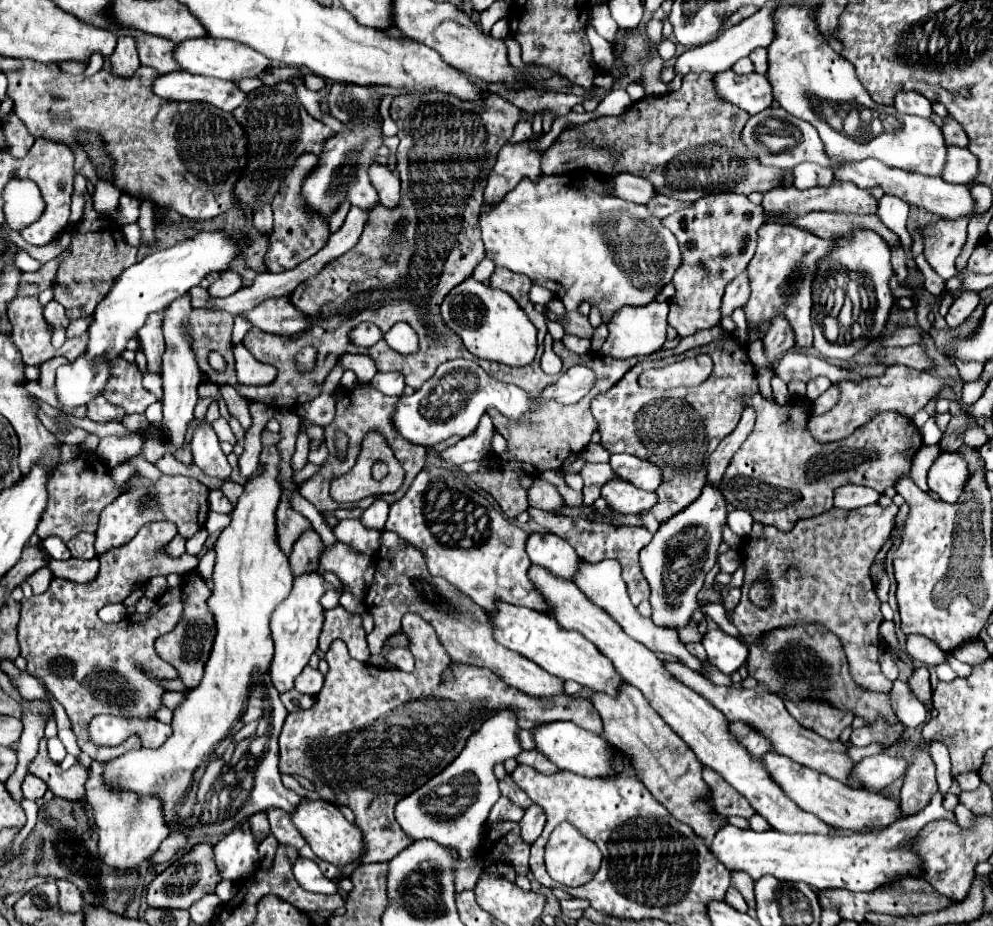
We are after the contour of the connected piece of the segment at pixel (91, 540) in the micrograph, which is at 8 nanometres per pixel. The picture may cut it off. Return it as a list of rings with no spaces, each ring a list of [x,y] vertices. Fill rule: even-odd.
[[[79,533],[77,539],[69,541],[67,547],[71,551],[73,557],[79,557],[79,559],[91,559],[95,557],[95,534],[93,533]]]

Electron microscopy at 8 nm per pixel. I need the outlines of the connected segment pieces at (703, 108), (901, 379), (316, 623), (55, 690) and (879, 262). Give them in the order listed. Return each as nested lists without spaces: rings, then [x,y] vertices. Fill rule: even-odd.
[[[689,73],[683,77],[679,91],[659,97],[649,95],[631,107],[617,117],[599,117],[583,123],[583,129],[577,129],[577,125],[565,129],[545,151],[543,173],[589,169],[589,173],[611,177],[613,173],[629,171],[651,181],[657,193],[689,203],[715,191],[749,195],[751,191],[767,193],[779,185],[783,171],[757,163],[739,141],[739,131],[747,123],[749,113],[717,99],[711,73]]]
[[[891,365],[891,367],[887,367],[885,375],[869,377],[859,385],[851,383],[851,381],[841,381],[839,383],[839,389],[841,389],[839,403],[831,411],[811,417],[807,421],[807,429],[815,441],[821,441],[821,443],[839,441],[839,439],[849,437],[857,427],[861,427],[863,423],[867,423],[869,419],[873,419],[875,415],[879,415],[883,411],[897,411],[905,417],[913,417],[931,399],[935,399],[939,395],[939,391],[945,387],[951,387],[949,377],[937,377],[935,373],[929,373],[929,371],[915,371],[905,365]]]
[[[319,571],[297,575],[293,579],[291,595],[275,609],[271,617],[271,635],[275,641],[275,655],[271,661],[271,681],[279,693],[289,691],[293,687],[295,677],[303,671],[311,653],[317,649],[317,639],[321,635],[325,621],[323,617],[325,609],[321,607],[319,599],[325,595],[325,591],[327,591],[327,583]]]
[[[159,521],[159,523],[147,523],[133,541],[125,543],[123,547],[117,549],[109,549],[109,553],[103,553],[99,557],[99,573],[93,581],[89,583],[75,583],[75,581],[67,581],[67,579],[53,579],[49,589],[41,595],[33,595],[31,599],[25,599],[21,603],[21,621],[19,621],[19,649],[21,649],[21,657],[27,659],[27,673],[31,673],[33,677],[41,677],[45,681],[45,685],[49,687],[49,691],[55,695],[55,699],[65,707],[69,721],[71,721],[71,729],[77,737],[77,743],[81,747],[83,753],[91,755],[95,761],[109,761],[115,759],[131,749],[137,749],[141,745],[139,737],[133,735],[129,737],[125,743],[121,743],[117,747],[117,751],[113,749],[105,749],[105,747],[97,747],[93,743],[89,743],[87,739],[87,723],[93,715],[99,713],[109,713],[109,715],[125,715],[125,717],[137,717],[137,719],[149,719],[155,717],[157,709],[163,705],[163,685],[159,681],[163,679],[177,679],[177,669],[173,669],[169,663],[165,663],[153,649],[153,643],[159,635],[165,635],[169,631],[173,631],[177,627],[179,617],[183,615],[183,593],[179,587],[169,589],[167,593],[163,593],[163,599],[157,599],[157,607],[153,609],[151,615],[135,615],[135,617],[127,617],[127,621],[119,621],[113,625],[103,623],[97,617],[97,611],[111,603],[117,601],[121,603],[127,595],[131,595],[135,589],[143,589],[149,579],[153,575],[169,575],[169,573],[177,573],[183,575],[187,573],[191,567],[195,567],[199,563],[197,557],[193,555],[181,555],[177,559],[161,555],[159,551],[163,549],[163,545],[167,545],[173,537],[177,535],[177,529],[173,523],[169,521]]]
[[[859,229],[853,237],[849,239],[835,239],[835,249],[831,253],[831,257],[825,257],[819,261],[819,269],[817,269],[817,281],[813,283],[813,309],[815,309],[815,319],[813,319],[813,333],[815,333],[815,349],[829,361],[851,361],[861,349],[865,349],[869,343],[873,343],[875,339],[879,339],[879,335],[883,333],[887,319],[889,319],[889,311],[893,307],[893,295],[889,291],[889,277],[893,273],[891,263],[889,263],[889,247],[887,243],[873,231],[865,231]],[[855,279],[859,285],[859,311],[853,309],[853,323],[849,327],[847,339],[839,339],[837,343],[827,341],[825,333],[823,333],[823,325],[819,319],[819,311],[821,311],[821,303],[825,301],[823,297],[827,297],[827,293],[833,293],[837,287],[847,287],[847,283]]]

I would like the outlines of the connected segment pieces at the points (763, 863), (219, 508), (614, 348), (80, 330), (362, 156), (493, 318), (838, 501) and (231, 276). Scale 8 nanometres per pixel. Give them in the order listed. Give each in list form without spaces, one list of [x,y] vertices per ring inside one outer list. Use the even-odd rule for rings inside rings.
[[[935,793],[931,803],[905,819],[899,819],[891,829],[881,829],[877,833],[855,833],[847,837],[829,837],[829,835],[805,835],[805,833],[781,833],[777,829],[753,831],[739,829],[735,825],[721,825],[721,829],[711,839],[709,851],[731,871],[743,871],[753,877],[753,881],[763,875],[773,875],[781,881],[807,883],[811,889],[829,889],[841,887],[849,891],[873,891],[879,885],[893,881],[903,875],[919,877],[921,861],[909,849],[911,839],[917,835],[923,825],[929,821],[949,819],[955,821],[955,813],[945,811],[941,805],[941,793]]]
[[[211,491],[211,495],[209,495],[209,509],[217,511],[217,513],[231,513],[233,505],[221,491]]]
[[[653,301],[651,305],[641,305],[641,307],[631,307],[631,305],[621,307],[619,313],[613,313],[613,317],[607,321],[609,337],[603,343],[601,353],[615,359],[629,359],[629,357],[651,355],[659,351],[665,343],[667,311],[669,311],[667,303],[657,303],[657,301]]]
[[[77,319],[77,321],[71,321],[69,327],[67,327],[67,333],[71,333],[71,339],[83,335],[83,333],[87,331],[87,327],[89,327],[89,321],[91,321],[91,319]]]
[[[377,113],[371,117],[371,123],[365,125],[357,125],[353,121],[345,123],[343,131],[325,139],[323,151],[319,153],[319,163],[303,177],[301,185],[305,209],[311,209],[311,215],[319,215],[321,219],[331,219],[345,199],[349,199],[351,205],[357,205],[361,209],[369,209],[379,201],[367,171],[375,163],[377,151],[383,145],[381,123],[383,117]]]
[[[465,279],[461,285],[451,289],[441,305],[445,325],[457,333],[469,353],[479,359],[503,363],[503,365],[529,365],[537,351],[537,331],[517,301],[499,289],[485,287],[475,279]]]
[[[845,485],[835,491],[835,507],[841,509],[857,509],[879,501],[879,493],[875,489],[859,485]]]
[[[225,271],[219,275],[219,279],[213,285],[209,285],[207,291],[213,297],[229,297],[237,289],[241,289],[241,277],[235,271]]]

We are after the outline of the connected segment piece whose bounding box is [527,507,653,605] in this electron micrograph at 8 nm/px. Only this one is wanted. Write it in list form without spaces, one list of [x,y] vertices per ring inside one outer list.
[[[527,509],[529,515],[541,525],[545,527],[549,533],[559,535],[561,539],[565,539],[569,545],[573,545],[573,549],[577,551],[577,555],[583,561],[589,563],[597,563],[603,559],[617,559],[623,567],[623,577],[629,589],[629,597],[633,605],[639,605],[641,601],[645,601],[649,597],[649,585],[639,569],[639,551],[651,541],[651,533],[645,527],[615,527],[615,525],[607,525],[607,523],[593,523],[581,517],[565,517],[565,515],[547,515],[541,509]]]

